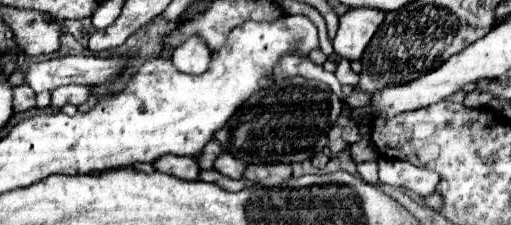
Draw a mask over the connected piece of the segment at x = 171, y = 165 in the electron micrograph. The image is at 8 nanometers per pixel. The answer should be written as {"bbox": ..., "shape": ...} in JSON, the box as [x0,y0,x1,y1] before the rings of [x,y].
{"bbox":[154,156,200,180],"shape":[[[164,156],[154,162],[154,170],[172,174],[172,176],[180,176],[182,180],[196,180],[200,172],[196,160],[188,156]]]}

